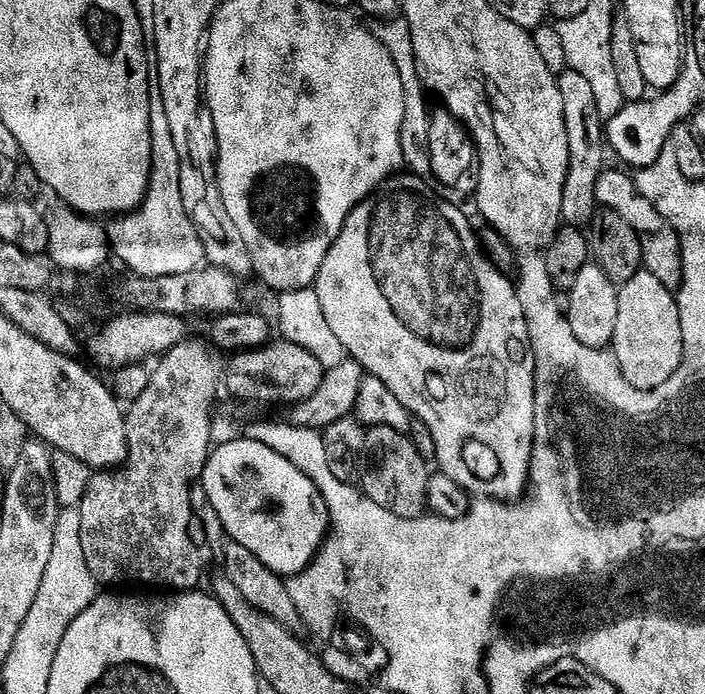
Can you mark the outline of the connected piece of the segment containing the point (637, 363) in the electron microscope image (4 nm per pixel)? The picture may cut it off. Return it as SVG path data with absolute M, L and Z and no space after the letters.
M639 271L618 288L618 323L614 326L614 338L610 345L611 355L616 357L620 374L630 386L643 392L662 386L678 370L684 361L684 343L682 342L682 322L673 289L662 286L654 274Z

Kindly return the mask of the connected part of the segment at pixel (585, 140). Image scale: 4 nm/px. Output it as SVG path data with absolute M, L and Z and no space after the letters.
M565 70L559 74L558 83L560 85L560 93L562 94L562 110L566 118L566 134L570 138L570 166L568 167L566 182L562 190L562 214L560 218L567 227L584 230L592 223L592 219L598 209L596 186L601 172L605 171L606 168L606 164L604 164L604 152L606 156L606 128L602 123L602 116L600 120L599 110L596 109L597 85L586 82L586 78L582 78L582 74L571 70Z

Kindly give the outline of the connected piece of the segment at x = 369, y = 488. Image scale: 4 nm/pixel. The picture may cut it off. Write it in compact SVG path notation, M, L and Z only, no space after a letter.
M374 426L366 431L366 446L362 471L358 481L365 496L369 496L382 510L390 514L398 514L398 518L417 520L425 515L428 507L426 486L430 475L430 467L424 461L422 453L416 449L411 435L394 430L390 426Z

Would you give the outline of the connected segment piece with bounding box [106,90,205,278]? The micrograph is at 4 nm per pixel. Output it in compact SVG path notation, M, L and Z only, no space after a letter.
M154 90L150 98L150 146L152 147L152 169L148 179L148 189L144 200L127 214L109 219L106 224L110 252L129 269L134 276L146 278L166 278L170 274L190 274L190 270L201 267L205 263L202 238L186 210L186 202L182 202L182 162L178 162L178 149L174 143L174 134L167 120L166 106L158 90Z

